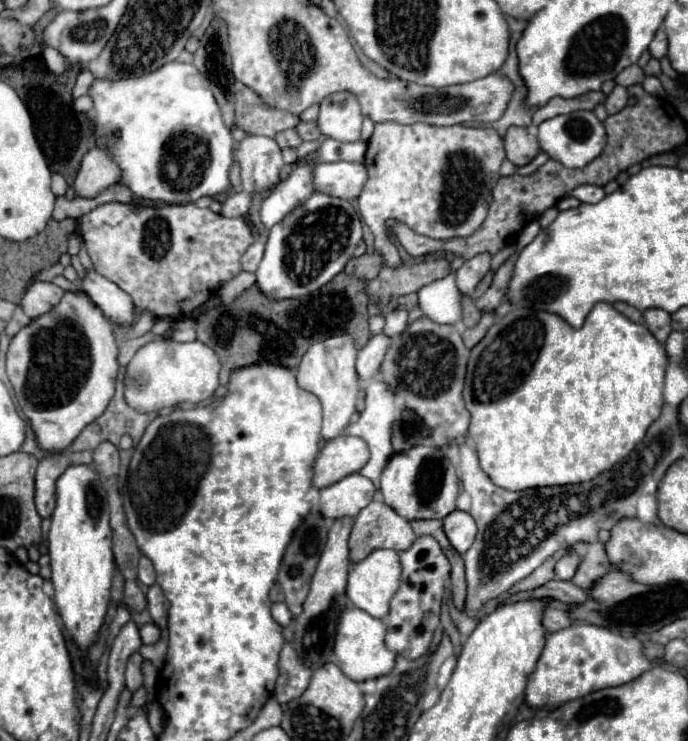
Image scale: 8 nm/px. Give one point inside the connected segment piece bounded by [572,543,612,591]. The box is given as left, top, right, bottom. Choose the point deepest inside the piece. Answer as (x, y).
(595, 564)

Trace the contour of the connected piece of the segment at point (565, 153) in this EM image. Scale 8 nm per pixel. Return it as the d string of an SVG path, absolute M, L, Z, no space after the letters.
M576 111L568 115L552 117L538 127L538 143L550 159L560 161L568 169L580 169L594 161L606 147L606 131L604 125L592 111Z

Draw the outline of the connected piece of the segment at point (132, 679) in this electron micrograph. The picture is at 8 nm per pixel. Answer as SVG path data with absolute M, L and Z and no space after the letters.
M134 653L128 659L128 665L126 665L126 687L134 693L136 689L142 687L142 681L144 681L144 675L142 675L142 657L140 657L140 653Z

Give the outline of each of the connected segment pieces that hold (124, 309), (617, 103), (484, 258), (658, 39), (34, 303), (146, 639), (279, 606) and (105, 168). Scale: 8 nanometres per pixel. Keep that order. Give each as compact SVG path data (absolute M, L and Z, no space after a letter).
M86 271L80 279L80 289L90 297L94 305L102 309L102 313L114 323L124 325L134 321L134 303L128 293L124 293L116 283L108 281L96 271Z
M616 85L614 91L608 95L608 99L606 99L604 105L606 105L606 111L608 111L610 115L622 111L622 109L628 105L628 89L622 87L622 85Z
M482 253L482 255L476 255L468 261L464 261L464 265L456 271L456 285L460 289L462 295L470 297L476 289L476 285L484 279L484 275L488 273L490 269L490 255L488 253Z
M658 29L658 33L656 33L656 37L652 39L648 51L650 51L650 55L652 55L654 59L662 59L662 57L666 55L666 51L668 51L668 41L666 41L664 29Z
M36 281L28 287L28 291L22 299L22 309L30 319L36 319L36 317L52 311L60 303L62 295L64 295L64 291L60 287L56 287L54 283Z
M154 623L142 625L142 629L140 629L140 637L143 644L154 644L159 640L160 636L160 629Z
M274 603L272 605L272 617L282 625L288 627L292 623L292 613L288 611L288 607L284 603Z
M94 147L84 155L72 187L78 197L92 199L100 195L104 189L108 189L110 185L114 185L118 179L120 179L120 169L112 161L108 151Z

